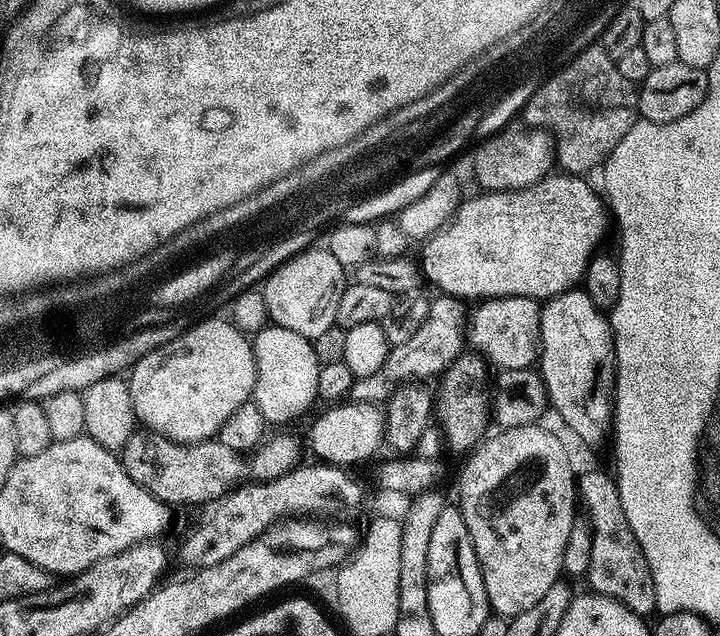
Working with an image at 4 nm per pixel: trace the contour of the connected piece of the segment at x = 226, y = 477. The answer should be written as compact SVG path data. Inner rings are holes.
M137 430L126 442L122 450L122 459L126 474L138 482L152 496L157 496L163 504L197 504L203 506L208 501L219 500L243 481L245 457L239 452L230 450L230 446L222 446L219 439L209 438L195 444L180 444L177 440L166 438L157 432Z

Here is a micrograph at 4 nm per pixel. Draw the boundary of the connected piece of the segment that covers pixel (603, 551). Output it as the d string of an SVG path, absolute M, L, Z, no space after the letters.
M592 472L588 480L592 483L588 488L588 500L592 503L592 545L586 583L593 593L622 602L639 616L651 617L656 612L654 578L642 554L642 546L638 546L638 538L634 538L634 530L630 530L626 510L622 510L620 485L604 472Z

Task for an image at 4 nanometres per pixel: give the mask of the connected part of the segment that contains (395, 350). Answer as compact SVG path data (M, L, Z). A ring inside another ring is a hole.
M437 295L429 303L426 321L418 328L416 334L409 341L393 345L388 352L383 370L378 374L361 377L355 383L355 391L360 392L367 401L385 401L393 390L399 385L398 382L410 378L413 375L420 378L430 372L434 376L447 371L453 361L463 351L466 342L466 326L460 317L470 312L465 301L461 297Z

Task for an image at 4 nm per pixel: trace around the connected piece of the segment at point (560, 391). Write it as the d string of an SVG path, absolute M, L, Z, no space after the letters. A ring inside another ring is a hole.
M569 290L553 296L540 309L540 350L538 371L544 377L553 409L560 411L564 424L584 444L600 444L609 439L614 424L614 393L616 390L616 342L609 317L596 308L588 293Z

